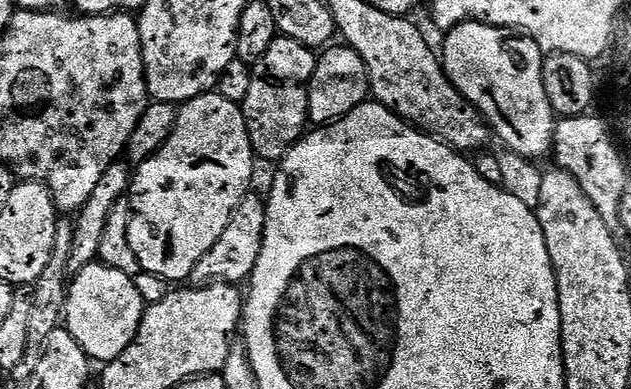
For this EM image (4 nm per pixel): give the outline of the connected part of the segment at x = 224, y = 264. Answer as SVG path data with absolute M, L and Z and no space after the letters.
M248 194L233 210L233 218L229 218L229 226L225 226L225 234L217 238L213 250L193 266L189 277L190 283L197 288L203 288L206 284L233 284L236 286L250 281L253 270L257 266L257 258L261 258L263 239L265 238L265 222L267 221L267 202L261 195Z

